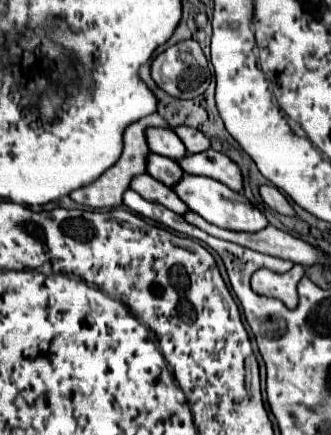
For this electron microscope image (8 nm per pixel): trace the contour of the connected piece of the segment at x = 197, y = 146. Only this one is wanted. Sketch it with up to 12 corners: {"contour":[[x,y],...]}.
{"contour":[[175,127],[187,153],[209,149],[209,139],[193,127]]}

